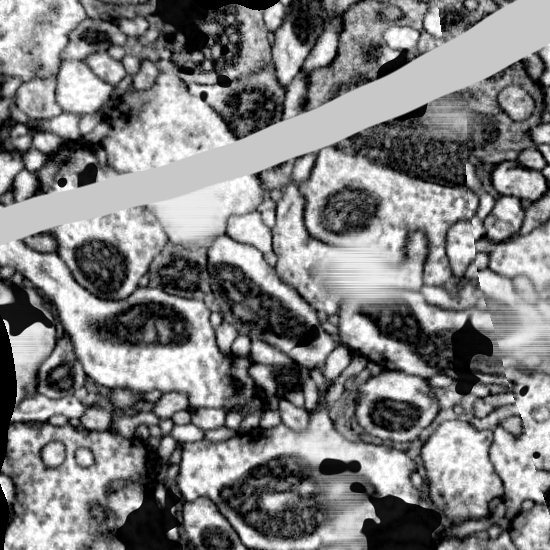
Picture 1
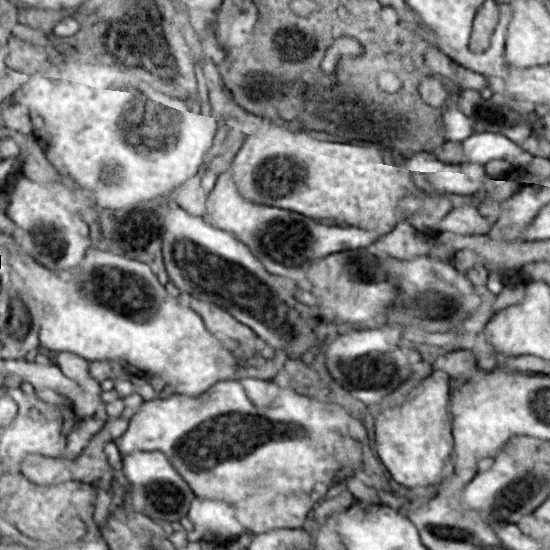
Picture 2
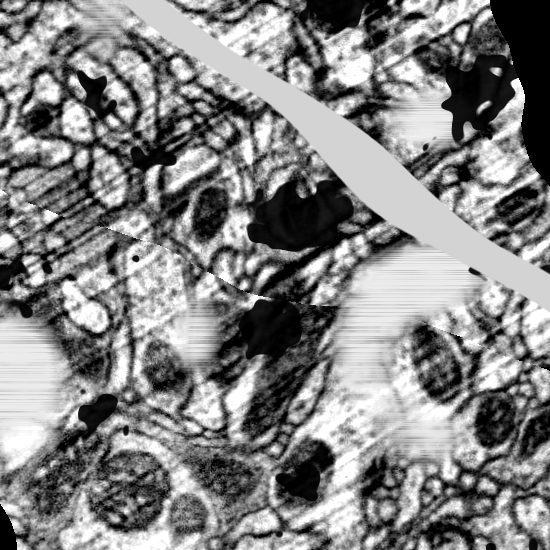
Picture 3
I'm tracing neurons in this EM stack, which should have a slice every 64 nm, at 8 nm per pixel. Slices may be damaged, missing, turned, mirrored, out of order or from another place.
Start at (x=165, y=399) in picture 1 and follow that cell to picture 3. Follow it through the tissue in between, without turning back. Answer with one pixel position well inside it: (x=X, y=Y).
(x=388, y=508)

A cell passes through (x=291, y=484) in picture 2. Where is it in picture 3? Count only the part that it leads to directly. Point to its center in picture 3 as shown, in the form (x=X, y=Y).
(x=428, y=370)

